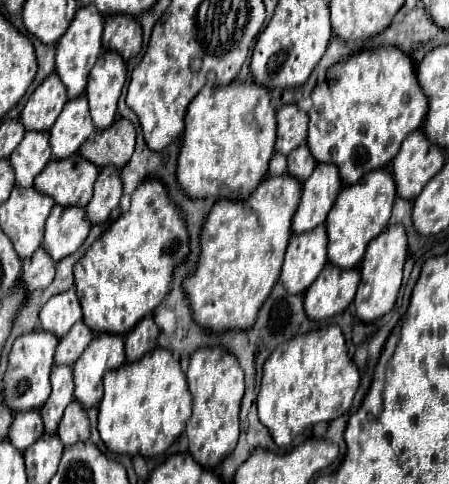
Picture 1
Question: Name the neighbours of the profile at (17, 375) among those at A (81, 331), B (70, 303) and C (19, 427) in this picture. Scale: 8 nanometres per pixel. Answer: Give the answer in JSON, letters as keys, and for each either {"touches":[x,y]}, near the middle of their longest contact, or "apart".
{"A":{"touches":[55,351]},"B":{"touches":[51,332]},"C":{"touches":[26,409]}}

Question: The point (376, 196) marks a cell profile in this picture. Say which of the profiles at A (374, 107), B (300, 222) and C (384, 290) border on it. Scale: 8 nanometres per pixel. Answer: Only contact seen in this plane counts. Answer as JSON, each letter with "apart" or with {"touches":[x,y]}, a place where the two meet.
{"A":{"touches":[364,174]},"B":{"touches":[333,204]},"C":{"touches":[370,241]}}

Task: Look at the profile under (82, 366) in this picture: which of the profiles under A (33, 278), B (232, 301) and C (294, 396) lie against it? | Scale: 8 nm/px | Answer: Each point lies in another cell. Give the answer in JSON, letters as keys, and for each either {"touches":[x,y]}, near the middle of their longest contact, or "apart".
{"A":"apart","B":"apart","C":"apart"}

